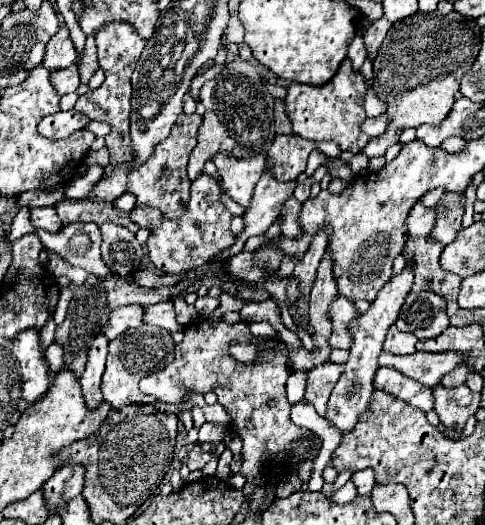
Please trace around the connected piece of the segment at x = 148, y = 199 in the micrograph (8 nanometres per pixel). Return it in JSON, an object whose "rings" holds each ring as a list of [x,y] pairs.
{"rings":[[[181,114],[169,134],[153,152],[153,156],[141,166],[135,168],[129,176],[129,192],[137,196],[137,204],[153,206],[163,212],[165,218],[179,218],[189,202],[189,184],[191,180],[187,178],[187,160],[191,150],[197,144],[197,130],[201,126],[201,116],[199,114]]]}

